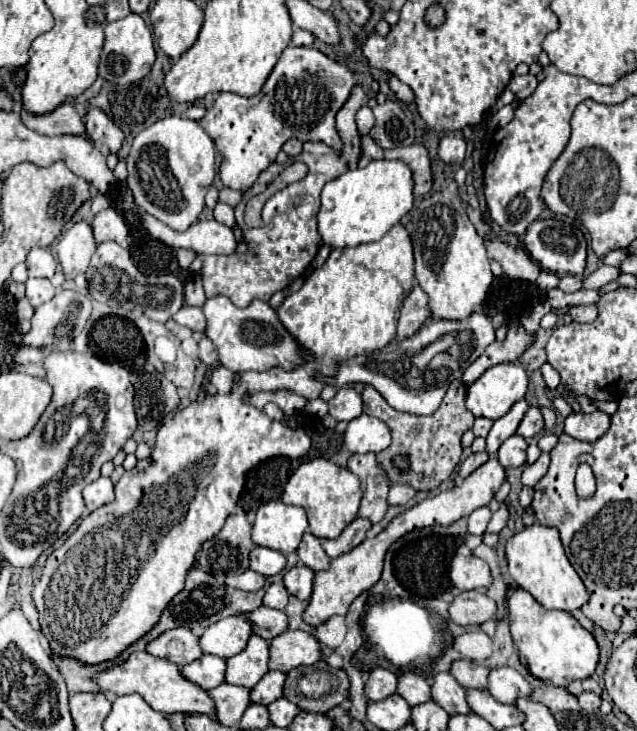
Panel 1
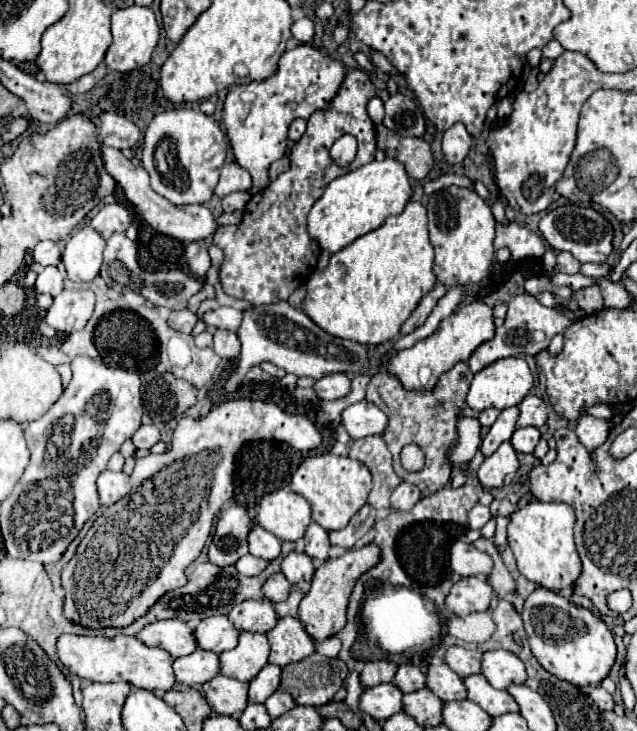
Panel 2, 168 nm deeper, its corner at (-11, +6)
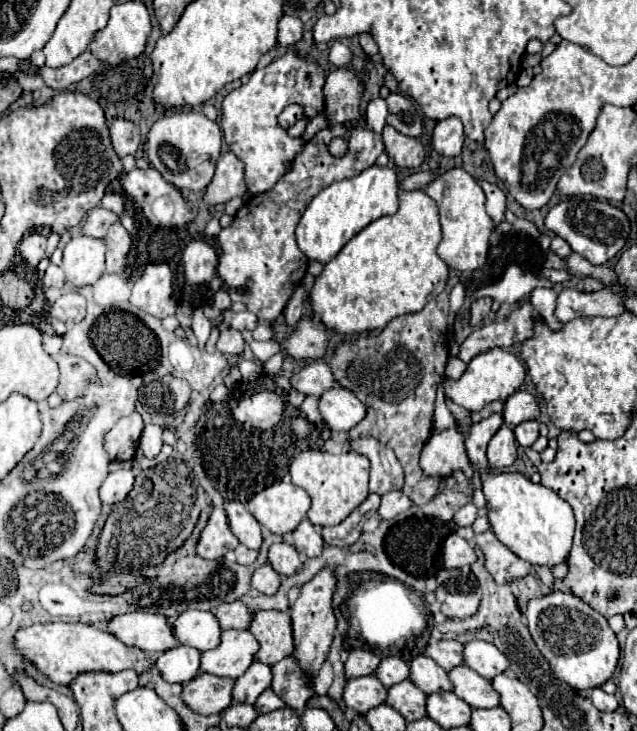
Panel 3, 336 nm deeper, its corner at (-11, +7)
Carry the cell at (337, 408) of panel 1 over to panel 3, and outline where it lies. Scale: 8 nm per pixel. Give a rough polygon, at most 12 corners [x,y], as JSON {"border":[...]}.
{"border":[[323,360],[297,370],[291,386],[303,394],[321,396],[337,386]]}

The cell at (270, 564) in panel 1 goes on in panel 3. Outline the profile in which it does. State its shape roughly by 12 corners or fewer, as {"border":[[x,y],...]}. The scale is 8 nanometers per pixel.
{"border":[[225,502],[231,530],[251,550],[263,544],[263,530],[241,502]]}

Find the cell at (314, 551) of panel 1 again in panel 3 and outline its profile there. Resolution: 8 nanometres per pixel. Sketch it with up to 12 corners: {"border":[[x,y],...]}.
{"border":[[309,520],[295,528],[297,552],[313,558],[323,552],[323,536]]}

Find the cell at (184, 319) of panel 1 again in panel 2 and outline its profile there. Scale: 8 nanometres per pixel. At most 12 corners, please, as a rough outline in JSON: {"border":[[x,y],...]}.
{"border":[[217,307],[201,317],[217,329],[237,331],[241,311]]}

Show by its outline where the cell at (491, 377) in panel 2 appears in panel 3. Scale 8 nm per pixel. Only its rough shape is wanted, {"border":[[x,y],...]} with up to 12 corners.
{"border":[[501,348],[475,356],[445,396],[479,412],[523,386],[523,364]]}

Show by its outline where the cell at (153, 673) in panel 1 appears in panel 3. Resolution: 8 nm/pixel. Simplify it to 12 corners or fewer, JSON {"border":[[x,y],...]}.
{"border":[[51,622],[15,634],[57,684],[83,672],[155,668],[107,624]]}

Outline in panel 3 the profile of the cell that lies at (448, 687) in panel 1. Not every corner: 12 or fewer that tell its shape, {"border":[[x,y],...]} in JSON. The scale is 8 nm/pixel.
{"border":[[429,656],[413,658],[411,682],[425,694],[451,692],[449,674]]}

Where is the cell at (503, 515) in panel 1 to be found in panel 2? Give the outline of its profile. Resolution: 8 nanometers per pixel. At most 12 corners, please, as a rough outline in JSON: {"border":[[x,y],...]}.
{"border":[[497,517],[495,547],[507,543],[507,517]]}

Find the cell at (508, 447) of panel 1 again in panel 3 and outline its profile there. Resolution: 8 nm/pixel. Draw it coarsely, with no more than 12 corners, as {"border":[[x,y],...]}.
{"border":[[539,422],[515,426],[517,442],[523,448],[539,438]]}

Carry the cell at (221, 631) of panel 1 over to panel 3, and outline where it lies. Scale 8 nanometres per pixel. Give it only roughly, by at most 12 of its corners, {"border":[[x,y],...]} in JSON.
{"border":[[183,612],[173,626],[179,644],[213,650],[221,626],[213,612]]}

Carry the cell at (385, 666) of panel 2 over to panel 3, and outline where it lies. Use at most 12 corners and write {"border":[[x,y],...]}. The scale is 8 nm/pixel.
{"border":[[353,650],[345,662],[347,678],[375,674],[381,658]]}

